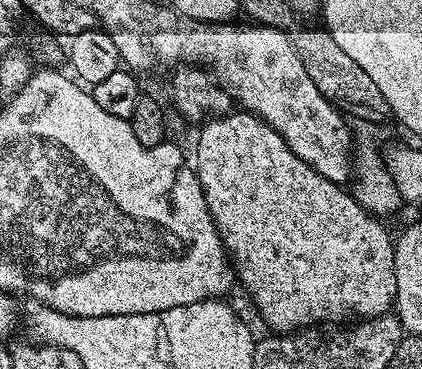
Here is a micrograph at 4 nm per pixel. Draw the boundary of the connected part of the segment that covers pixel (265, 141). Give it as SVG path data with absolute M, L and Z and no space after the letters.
M229 112L224 116L210 117L201 127L201 135L197 138L197 162L195 169L197 179L203 188L203 196L207 200L207 208L215 220L215 228L219 232L221 242L225 245L225 253L235 271L236 281L247 293L253 297L261 318L270 326L273 332L296 332L318 324L349 324L354 320L368 320L377 318L380 314L390 313L396 296L396 270L394 252L394 235L389 235L389 230L384 226L380 217L367 213L360 206L348 189L342 188L338 183L327 180L315 172L271 128L263 119L256 118L248 112Z

